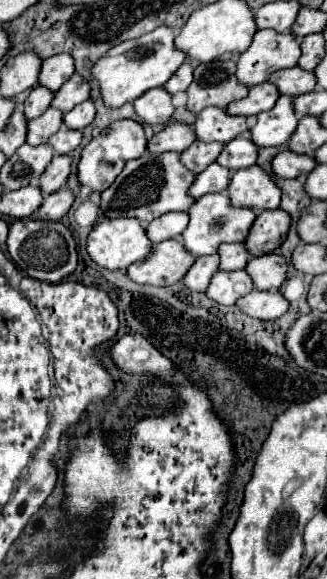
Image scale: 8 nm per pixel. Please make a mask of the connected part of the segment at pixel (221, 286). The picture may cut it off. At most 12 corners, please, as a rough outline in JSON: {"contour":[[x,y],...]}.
{"contour":[[215,272],[205,294],[231,306],[255,290],[247,272]]}

